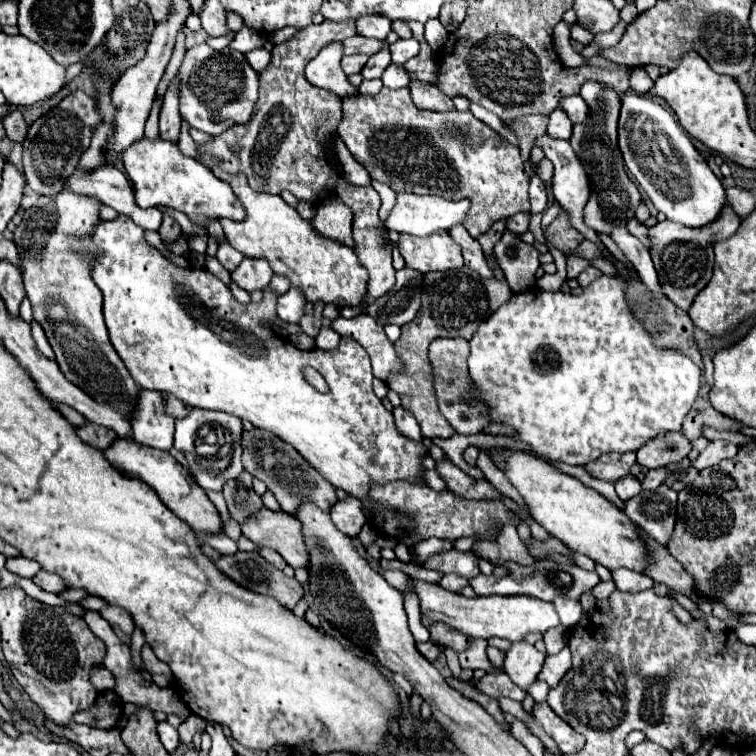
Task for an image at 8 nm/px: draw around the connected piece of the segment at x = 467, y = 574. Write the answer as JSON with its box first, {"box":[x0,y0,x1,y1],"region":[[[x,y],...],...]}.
{"box":[425,550,479,578],"region":[[[449,550],[449,552],[439,552],[433,554],[425,564],[425,568],[433,568],[445,574],[457,574],[463,578],[475,578],[479,574],[477,566],[477,556],[473,552],[459,552],[459,550]]]}

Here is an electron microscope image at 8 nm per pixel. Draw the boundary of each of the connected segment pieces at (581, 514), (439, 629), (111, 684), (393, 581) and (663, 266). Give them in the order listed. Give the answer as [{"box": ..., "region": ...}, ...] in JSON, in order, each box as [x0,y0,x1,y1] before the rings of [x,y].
[{"box":[503,452,645,572],"region":[[[511,452],[505,456],[503,474],[523,496],[533,520],[573,552],[589,556],[607,570],[629,568],[641,572],[645,568],[645,548],[641,540],[637,540],[637,528],[625,512],[621,512],[597,490],[587,488],[577,478],[563,474],[555,466],[527,452]]]},{"box":[429,622,471,652],"region":[[[433,622],[433,624],[429,626],[429,634],[431,634],[431,638],[433,638],[437,644],[449,646],[449,648],[453,648],[455,652],[463,652],[463,650],[469,646],[469,642],[471,642],[469,636],[457,632],[455,628],[451,628],[451,626],[443,624],[443,622]]]},{"box":[89,664,115,692],"region":[[[103,664],[93,666],[89,676],[91,676],[91,684],[95,686],[97,692],[107,692],[107,690],[115,688],[115,676]]]},{"box":[369,560,413,592],"region":[[[369,560],[369,564],[371,564],[375,570],[379,570],[379,572],[385,576],[385,580],[387,580],[393,588],[397,588],[399,592],[413,592],[413,588],[411,588],[411,578],[405,576],[403,572],[399,572],[399,570],[383,570],[383,568],[379,566],[379,562],[373,562],[373,560]]]},{"box":[649,202,741,310],"region":[[[725,202],[721,214],[717,220],[713,220],[707,226],[701,228],[687,228],[683,224],[663,220],[657,222],[653,228],[649,228],[649,238],[651,238],[651,258],[655,262],[659,280],[665,288],[665,294],[671,302],[675,302],[681,310],[689,310],[695,296],[709,284],[711,274],[713,274],[713,244],[717,240],[729,238],[733,232],[737,232],[741,224],[741,218],[737,212],[731,208],[729,202]]]}]

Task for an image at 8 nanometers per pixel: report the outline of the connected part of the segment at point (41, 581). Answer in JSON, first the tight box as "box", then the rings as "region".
{"box":[33,570,67,594],"region":[[[41,570],[39,574],[35,574],[35,576],[33,576],[33,582],[35,582],[37,586],[41,586],[43,590],[47,590],[47,592],[55,592],[55,594],[67,590],[65,580],[63,580],[61,576],[53,574],[53,572],[47,572],[47,570]]]}

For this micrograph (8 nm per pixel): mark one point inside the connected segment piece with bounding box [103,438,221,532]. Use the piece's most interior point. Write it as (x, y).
(178, 491)

